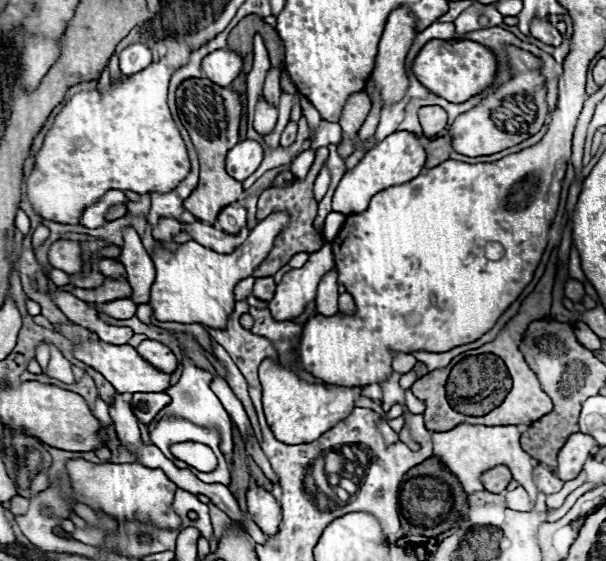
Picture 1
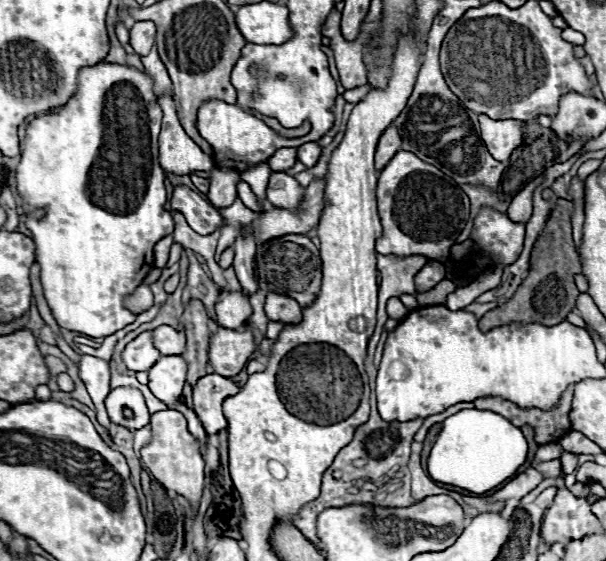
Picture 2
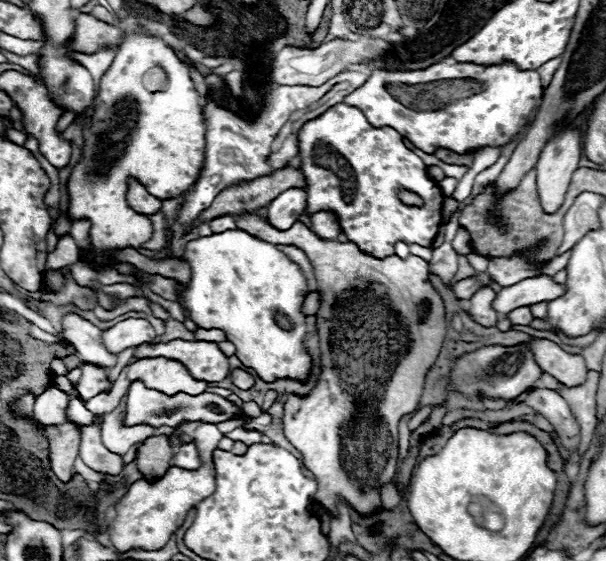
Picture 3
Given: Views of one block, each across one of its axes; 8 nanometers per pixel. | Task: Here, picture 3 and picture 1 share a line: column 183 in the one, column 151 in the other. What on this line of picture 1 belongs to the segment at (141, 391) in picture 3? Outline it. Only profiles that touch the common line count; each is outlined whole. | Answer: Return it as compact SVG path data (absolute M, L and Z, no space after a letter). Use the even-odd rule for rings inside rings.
M136 392L132 398L132 410L142 424L150 424L168 404L170 396L166 392L150 392L150 394Z

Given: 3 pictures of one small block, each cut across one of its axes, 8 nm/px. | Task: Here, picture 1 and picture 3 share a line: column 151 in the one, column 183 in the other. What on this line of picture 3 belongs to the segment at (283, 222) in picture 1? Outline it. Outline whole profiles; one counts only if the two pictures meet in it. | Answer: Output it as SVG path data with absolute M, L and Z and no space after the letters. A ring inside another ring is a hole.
M226 230L226 232L218 232L218 234L210 234L210 236L202 236L202 238L196 238L192 242L188 242L186 246L186 252L184 252L184 258L188 260L190 268L192 268L192 280L188 284L188 288L182 292L182 288L178 286L178 302L190 310L190 318L200 326L200 328L220 328L224 334L226 334L226 340L232 342L236 346L236 358L250 370L254 370L254 374L264 380L264 382L274 382L274 380L282 380L282 378L288 378L288 380L300 380L300 382L308 382L310 380L310 374L312 374L312 358L310 354L306 352L306 346L304 346L304 336L306 336L306 314L302 312L302 302L306 298L306 292L308 292L308 282L300 270L298 264L294 264L292 260L288 260L286 254L282 254L274 244L270 242L264 242L264 240L258 240L250 234L246 234L244 230Z

